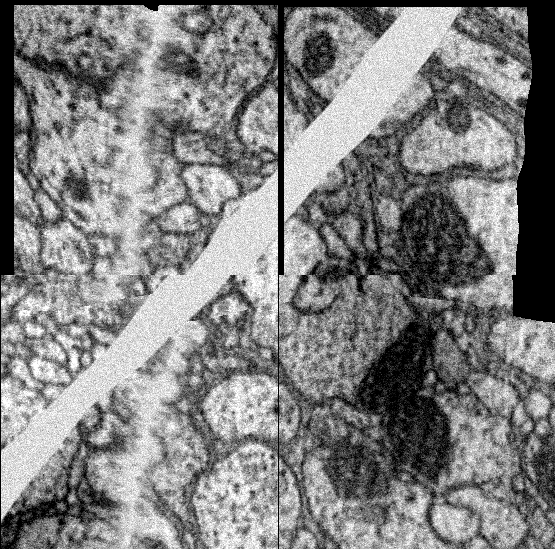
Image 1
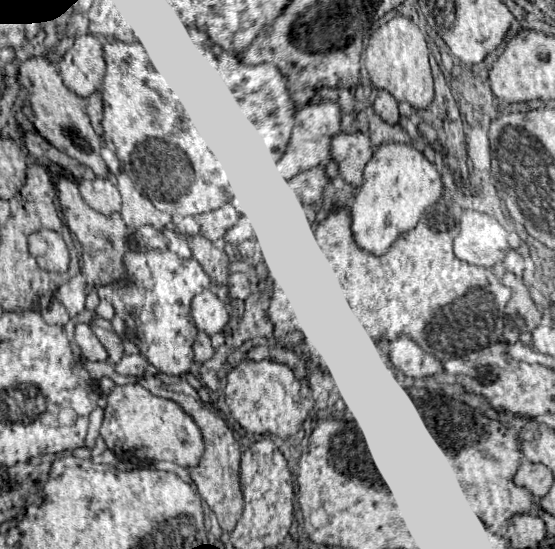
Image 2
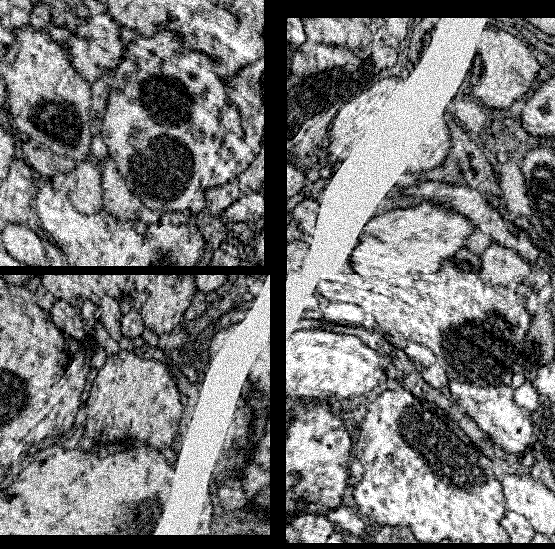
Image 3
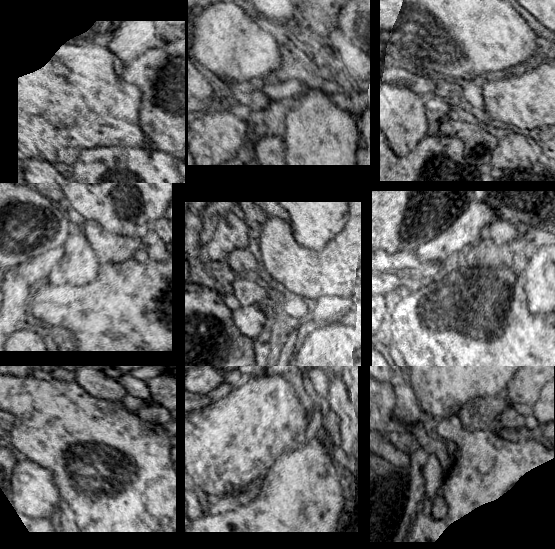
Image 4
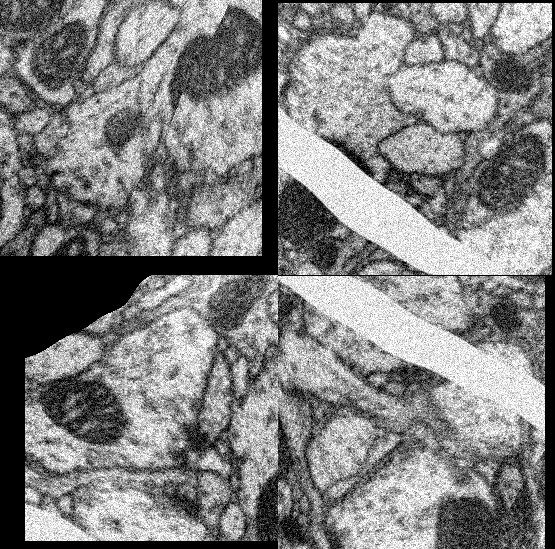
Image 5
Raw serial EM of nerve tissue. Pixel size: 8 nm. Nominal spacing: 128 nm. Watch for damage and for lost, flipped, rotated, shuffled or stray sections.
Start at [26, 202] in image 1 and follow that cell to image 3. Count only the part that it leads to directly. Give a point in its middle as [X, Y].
[49, 102]

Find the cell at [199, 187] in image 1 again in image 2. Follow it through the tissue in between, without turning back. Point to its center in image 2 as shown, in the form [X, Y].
[354, 153]

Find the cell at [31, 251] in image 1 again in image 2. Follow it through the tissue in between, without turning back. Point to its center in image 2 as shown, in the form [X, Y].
[104, 196]

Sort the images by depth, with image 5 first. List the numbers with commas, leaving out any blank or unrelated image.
5, 4, 3, 2, 1

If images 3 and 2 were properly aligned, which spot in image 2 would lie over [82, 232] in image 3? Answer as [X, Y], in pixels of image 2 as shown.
[102, 233]

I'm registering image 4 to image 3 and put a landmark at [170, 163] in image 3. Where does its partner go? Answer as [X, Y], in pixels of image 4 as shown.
[128, 195]

